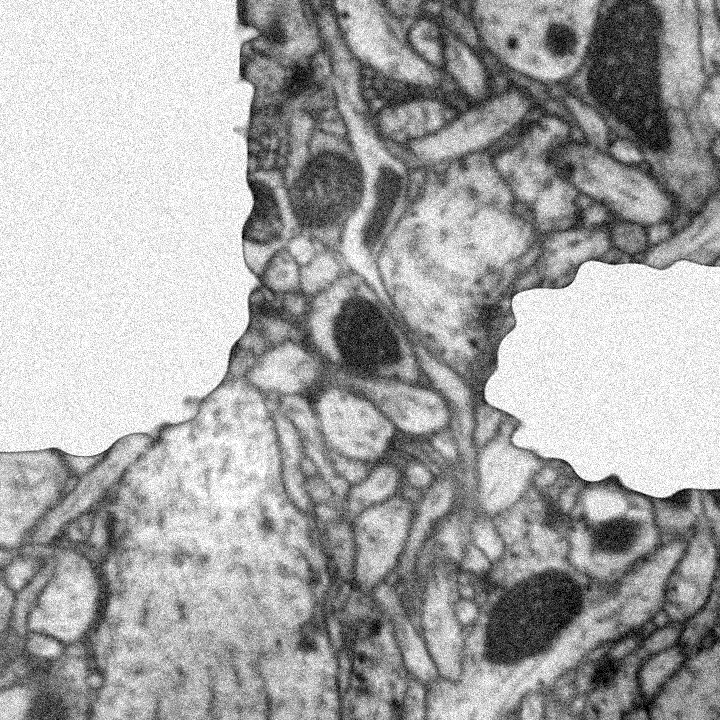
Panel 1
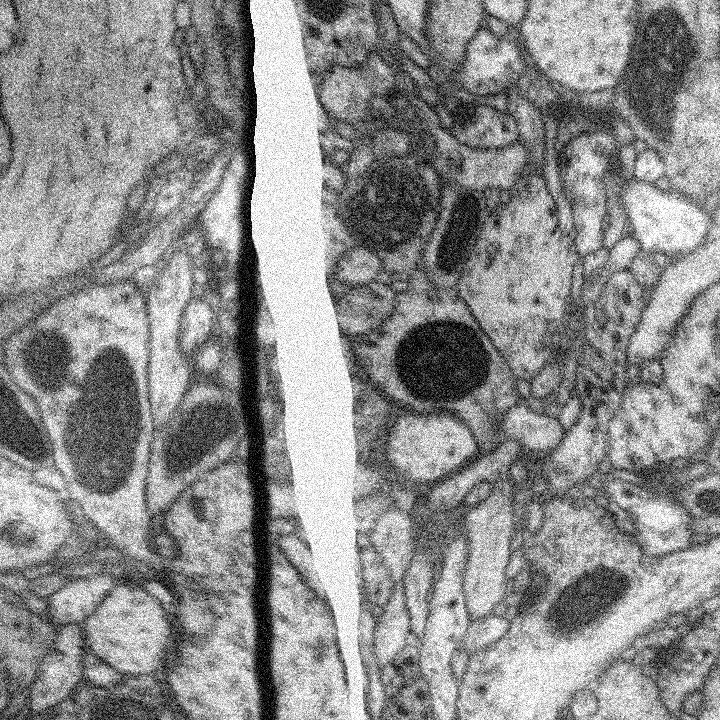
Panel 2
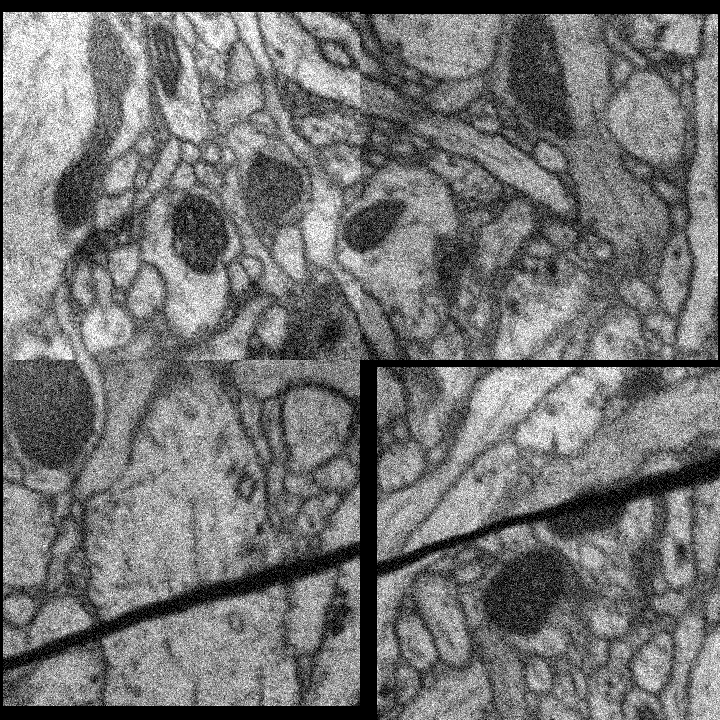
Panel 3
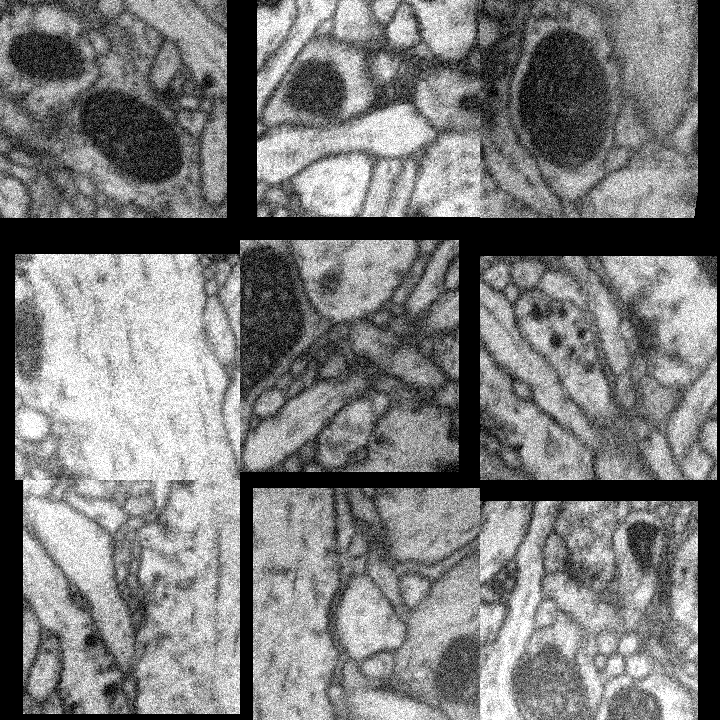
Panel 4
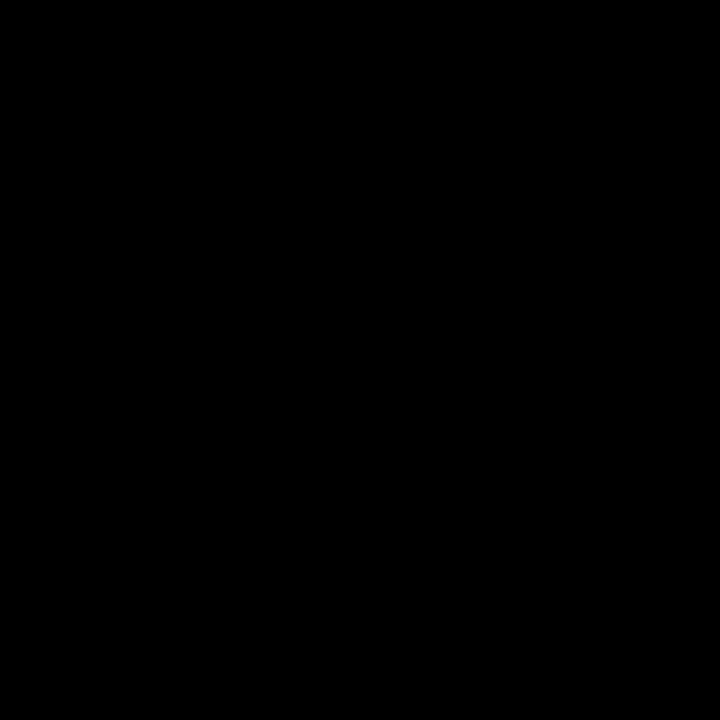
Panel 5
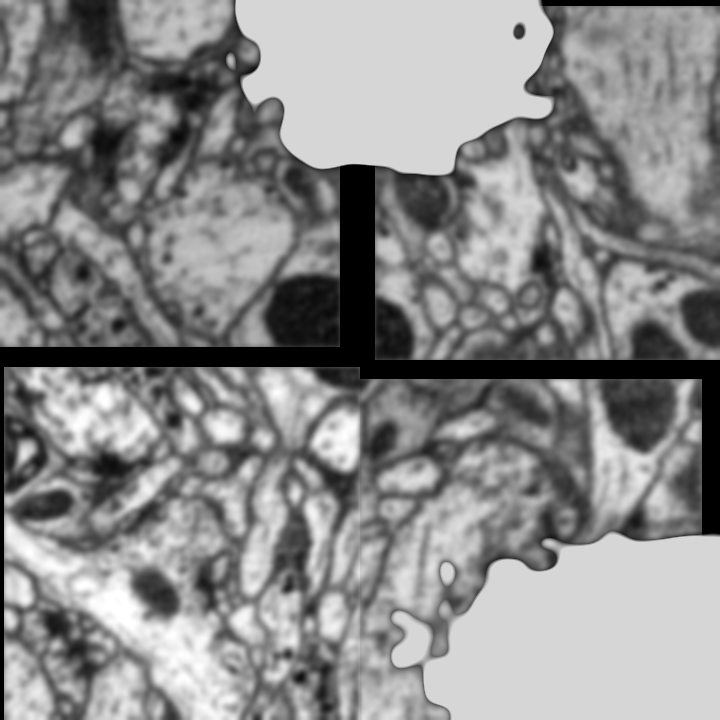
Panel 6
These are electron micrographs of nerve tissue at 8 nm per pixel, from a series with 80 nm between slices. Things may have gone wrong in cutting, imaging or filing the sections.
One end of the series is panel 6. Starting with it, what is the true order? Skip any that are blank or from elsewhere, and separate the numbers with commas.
6, 2, 1, 4, 3

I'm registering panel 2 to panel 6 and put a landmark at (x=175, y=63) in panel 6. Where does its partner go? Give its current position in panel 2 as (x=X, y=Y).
(x=582, y=89)

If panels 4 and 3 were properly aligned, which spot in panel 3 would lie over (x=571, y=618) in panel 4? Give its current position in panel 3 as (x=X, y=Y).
(x=237, y=127)

